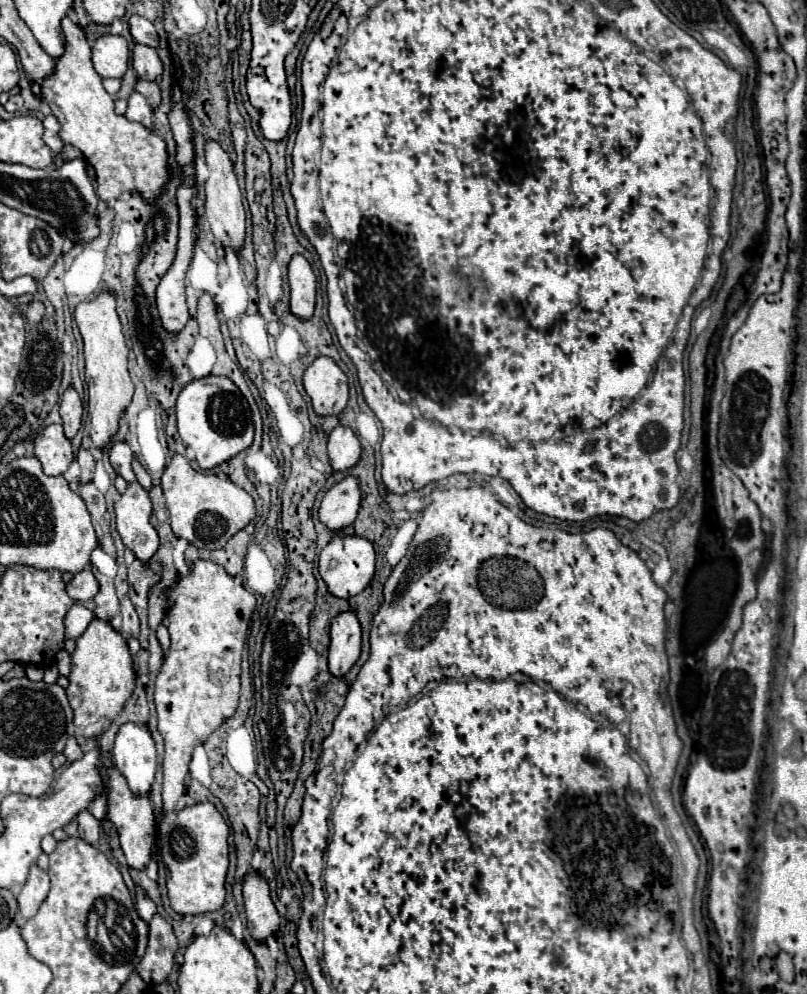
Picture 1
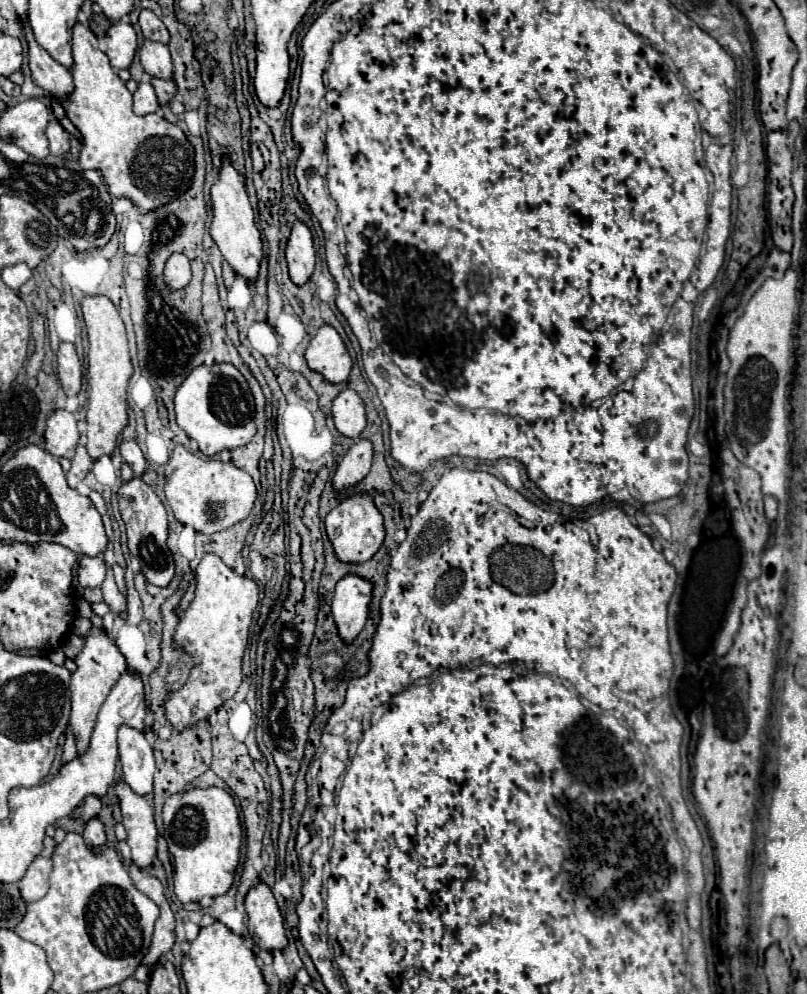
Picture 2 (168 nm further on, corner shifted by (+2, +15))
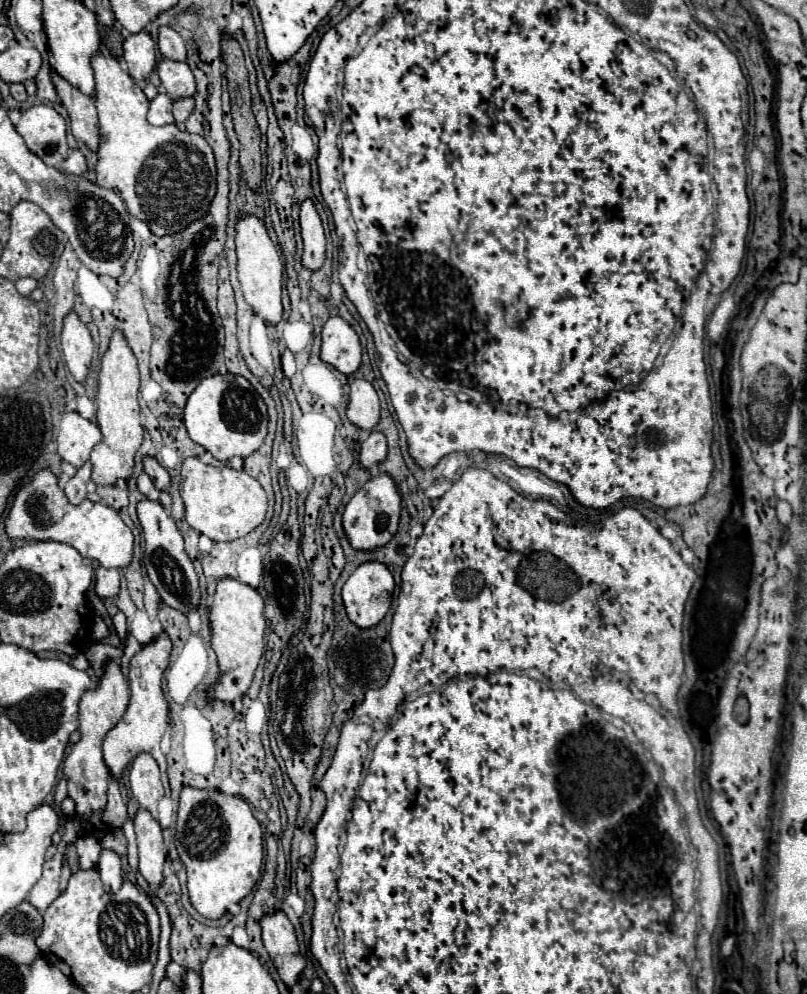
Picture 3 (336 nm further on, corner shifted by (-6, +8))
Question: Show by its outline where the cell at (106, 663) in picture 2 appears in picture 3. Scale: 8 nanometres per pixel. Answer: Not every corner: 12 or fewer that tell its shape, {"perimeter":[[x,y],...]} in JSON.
{"perimeter":[[106,661],[82,693],[82,739],[62,773],[86,835],[102,839],[110,773],[102,741],[124,715],[128,679]]}

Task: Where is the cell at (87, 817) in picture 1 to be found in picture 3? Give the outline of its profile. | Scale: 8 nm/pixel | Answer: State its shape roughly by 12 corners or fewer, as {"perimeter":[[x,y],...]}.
{"perimeter":[[102,849],[96,865],[108,891],[118,891],[124,879],[120,857]]}

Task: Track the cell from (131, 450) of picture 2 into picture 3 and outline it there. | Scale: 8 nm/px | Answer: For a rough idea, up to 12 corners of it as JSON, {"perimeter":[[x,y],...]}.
{"perimeter":[[144,457],[144,473],[158,491],[168,491],[170,475],[154,459]]}

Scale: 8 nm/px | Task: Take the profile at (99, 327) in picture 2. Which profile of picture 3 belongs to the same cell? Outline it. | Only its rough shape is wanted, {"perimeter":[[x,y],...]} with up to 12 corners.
{"perimeter":[[120,329],[98,377],[92,479],[128,479],[144,435],[138,365]]}

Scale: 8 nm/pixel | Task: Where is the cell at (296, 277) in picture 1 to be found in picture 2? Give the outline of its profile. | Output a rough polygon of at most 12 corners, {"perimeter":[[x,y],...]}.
{"perimeter":[[296,220],[286,246],[294,284],[312,276],[316,252],[312,232]]}

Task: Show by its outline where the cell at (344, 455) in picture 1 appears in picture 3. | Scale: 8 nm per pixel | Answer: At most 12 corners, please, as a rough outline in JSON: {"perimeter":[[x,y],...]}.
{"perimeter":[[354,379],[346,417],[360,429],[380,421],[372,383]]}

